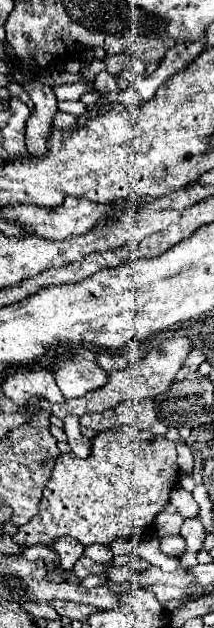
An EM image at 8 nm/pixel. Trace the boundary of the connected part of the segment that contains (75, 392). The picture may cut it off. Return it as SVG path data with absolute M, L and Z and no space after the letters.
M71 347L57 359L55 381L67 399L83 397L107 381L107 373L97 365L95 355L83 347Z

